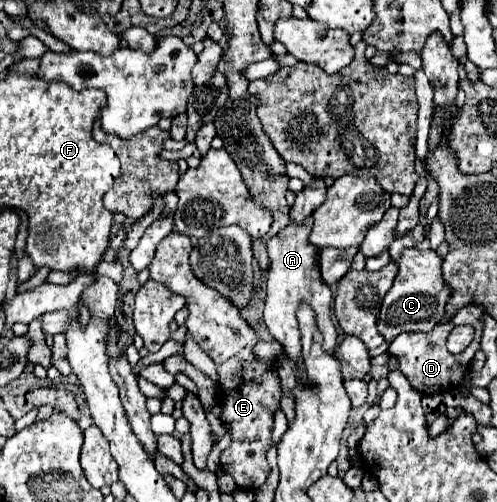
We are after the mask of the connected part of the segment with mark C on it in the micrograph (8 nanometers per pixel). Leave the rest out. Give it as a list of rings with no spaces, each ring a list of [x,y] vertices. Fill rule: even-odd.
[[[405,249],[401,259],[397,261],[399,273],[393,281],[393,287],[387,291],[385,301],[379,311],[377,331],[385,337],[385,341],[393,341],[403,331],[423,331],[429,333],[439,321],[445,319],[443,307],[449,299],[449,287],[441,277],[441,259],[431,249]]]

